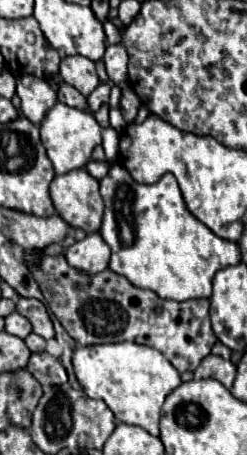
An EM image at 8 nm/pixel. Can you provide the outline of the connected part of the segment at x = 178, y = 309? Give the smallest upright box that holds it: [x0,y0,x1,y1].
[32,255,216,373]

